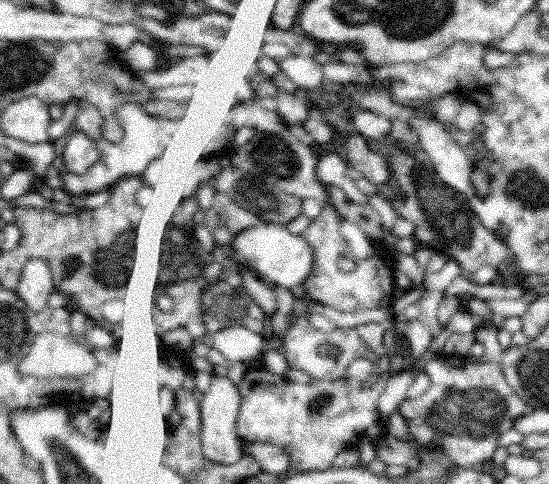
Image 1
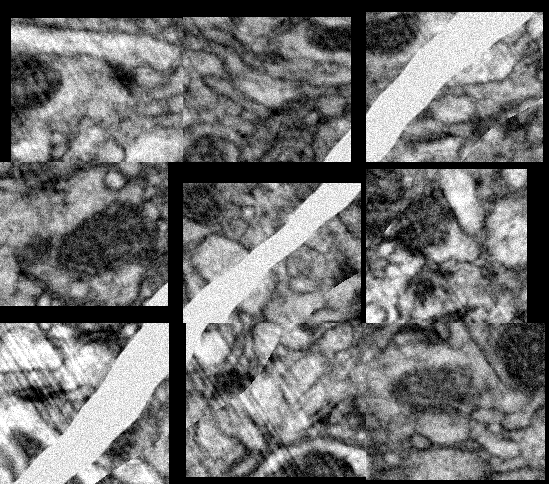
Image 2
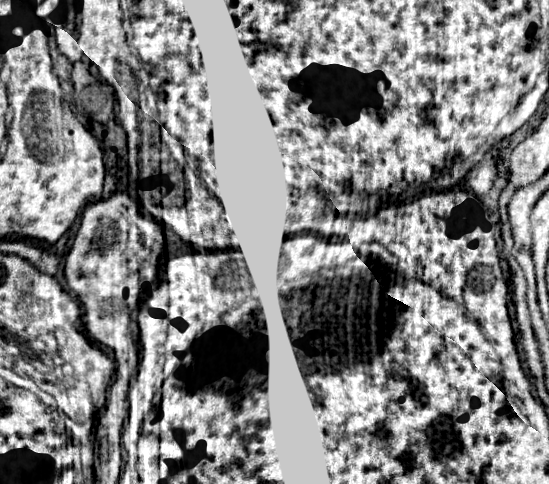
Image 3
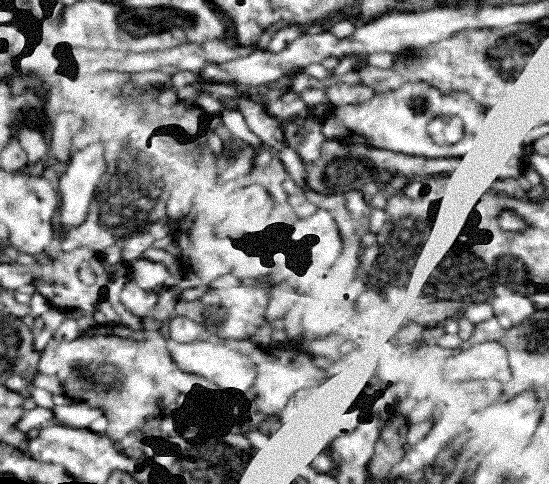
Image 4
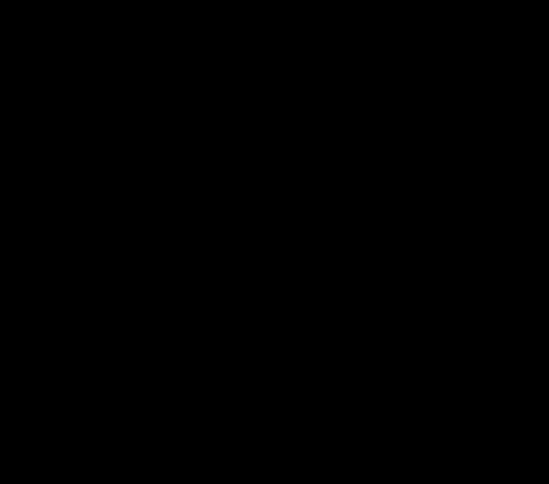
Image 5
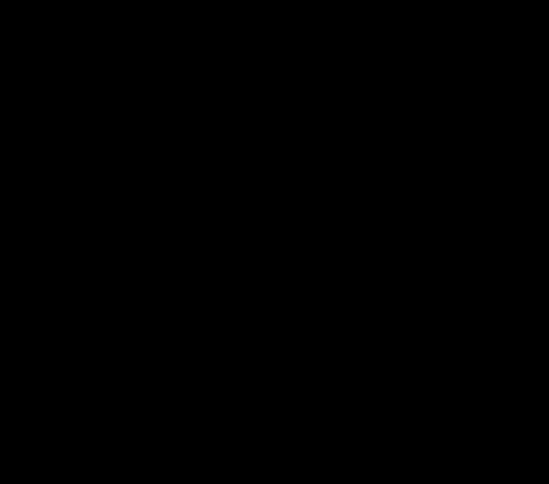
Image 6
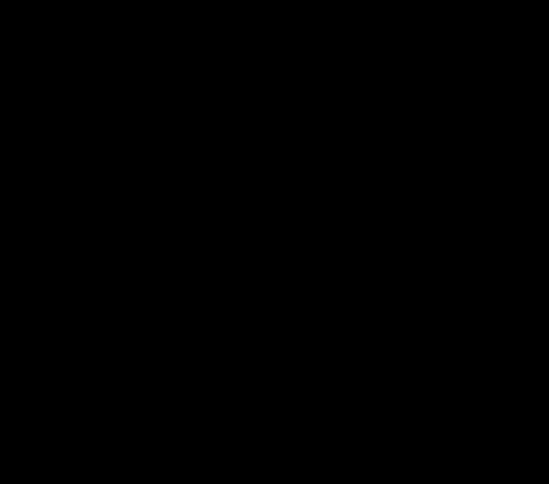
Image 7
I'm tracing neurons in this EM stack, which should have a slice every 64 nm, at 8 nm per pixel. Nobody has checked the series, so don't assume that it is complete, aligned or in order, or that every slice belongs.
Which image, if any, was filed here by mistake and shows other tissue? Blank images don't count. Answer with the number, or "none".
3

